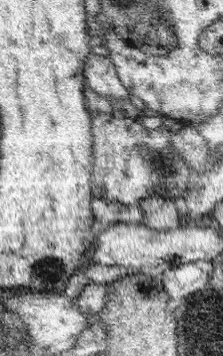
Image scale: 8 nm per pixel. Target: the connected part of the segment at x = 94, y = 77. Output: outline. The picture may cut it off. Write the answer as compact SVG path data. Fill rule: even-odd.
M91 53L84 68L87 87L101 96L123 101L129 100L131 94L118 77L113 60L109 56Z

